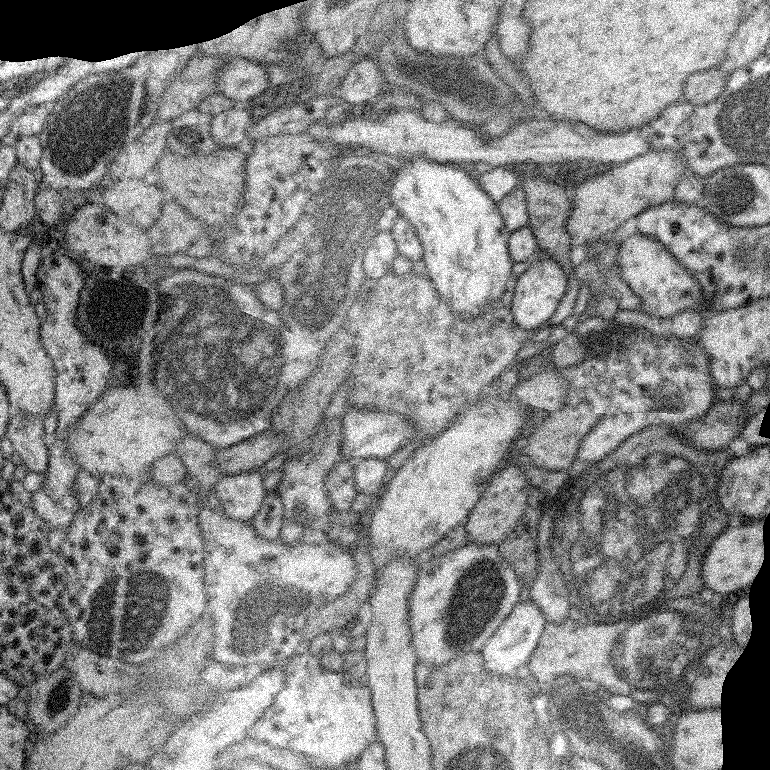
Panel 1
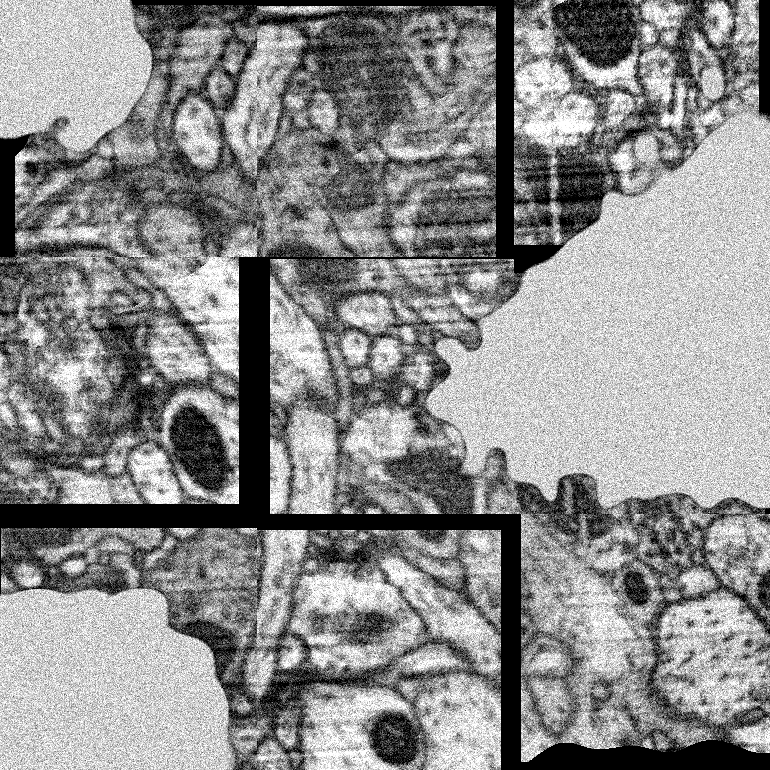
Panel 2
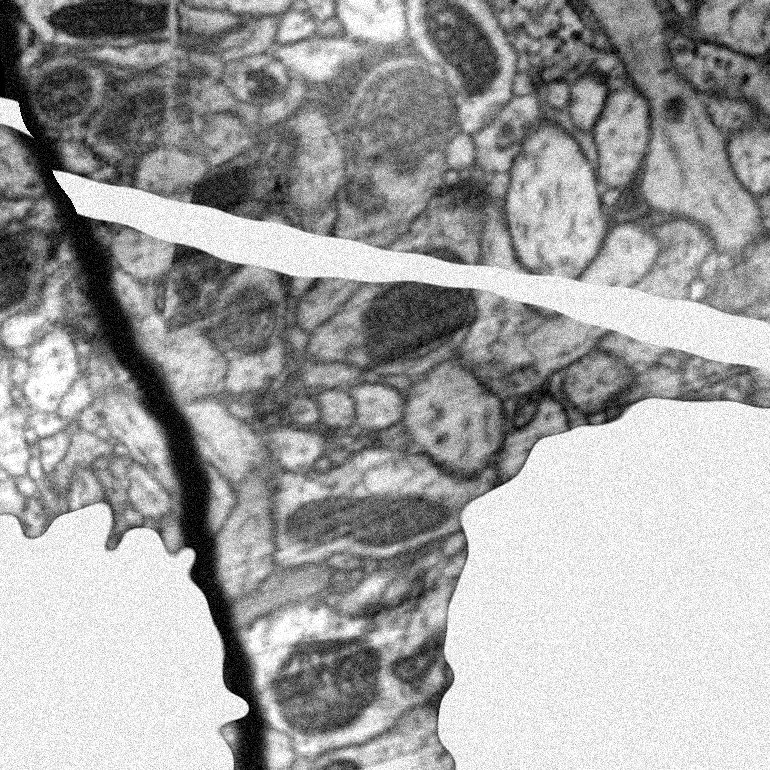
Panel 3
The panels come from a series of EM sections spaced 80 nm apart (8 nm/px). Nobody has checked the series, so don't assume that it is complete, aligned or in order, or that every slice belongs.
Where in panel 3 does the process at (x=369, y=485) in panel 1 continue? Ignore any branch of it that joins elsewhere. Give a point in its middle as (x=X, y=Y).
(x=381, y=408)

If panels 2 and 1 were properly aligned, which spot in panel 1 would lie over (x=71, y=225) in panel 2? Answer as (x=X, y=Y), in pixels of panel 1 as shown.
(x=657, y=390)

